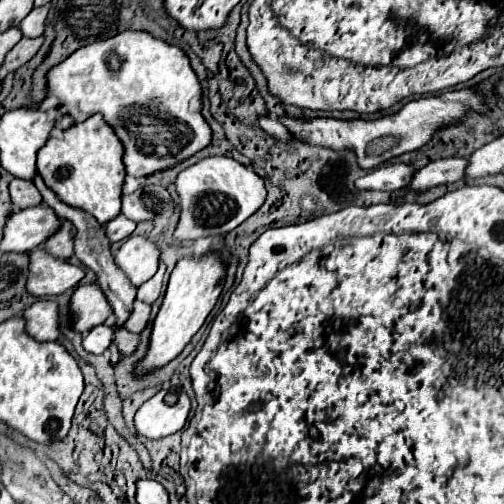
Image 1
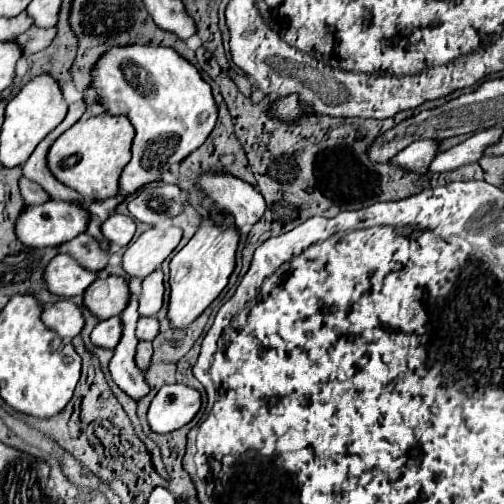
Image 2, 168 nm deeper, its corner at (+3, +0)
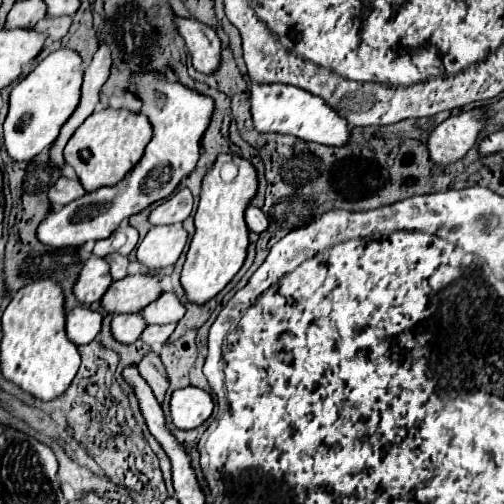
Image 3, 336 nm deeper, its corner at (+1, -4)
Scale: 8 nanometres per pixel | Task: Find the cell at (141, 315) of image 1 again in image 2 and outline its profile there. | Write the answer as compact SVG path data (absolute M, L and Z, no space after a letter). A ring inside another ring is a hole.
M150 316L150 318L140 318L140 320L138 320L138 328L136 328L138 340L148 340L148 342L152 342L158 332L160 332L158 318Z

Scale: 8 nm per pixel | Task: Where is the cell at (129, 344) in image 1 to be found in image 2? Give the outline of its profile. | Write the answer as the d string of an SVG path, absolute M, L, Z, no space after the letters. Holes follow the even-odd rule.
M140 342L136 348L136 364L140 370L148 370L150 368L150 360L152 360L152 344L150 342Z

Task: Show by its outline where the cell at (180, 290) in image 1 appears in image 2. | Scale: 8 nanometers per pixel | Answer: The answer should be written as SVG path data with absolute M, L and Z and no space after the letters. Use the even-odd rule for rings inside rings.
M224 216L222 224L216 224L210 218L204 218L198 226L192 240L172 258L170 262L170 306L168 316L172 326L184 328L190 326L208 306L212 300L218 298L218 294L228 284L230 274L236 266L236 250L238 250L240 234L234 226L232 216Z

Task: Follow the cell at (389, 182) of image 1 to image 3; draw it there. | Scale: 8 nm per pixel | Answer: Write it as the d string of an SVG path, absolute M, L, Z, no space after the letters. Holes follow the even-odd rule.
M478 108L444 120L428 136L426 148L430 160L440 166L454 164L476 144L478 132L482 128L484 128L482 110Z

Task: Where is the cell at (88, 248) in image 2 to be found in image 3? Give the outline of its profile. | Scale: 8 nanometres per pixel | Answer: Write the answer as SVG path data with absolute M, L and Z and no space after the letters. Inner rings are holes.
M112 254L112 256L108 256L106 258L108 260L108 264L110 264L110 276L114 278L114 280L120 280L120 278L124 278L128 272L126 272L126 268L128 268L128 258L126 256L122 256L122 254Z

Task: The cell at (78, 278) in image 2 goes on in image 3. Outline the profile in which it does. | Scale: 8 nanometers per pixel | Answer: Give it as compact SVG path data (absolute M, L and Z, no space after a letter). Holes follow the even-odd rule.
M90 256L80 270L72 292L78 298L78 302L92 304L102 298L102 294L108 290L110 282L112 282L112 278L110 278L106 260L98 258L98 256Z

